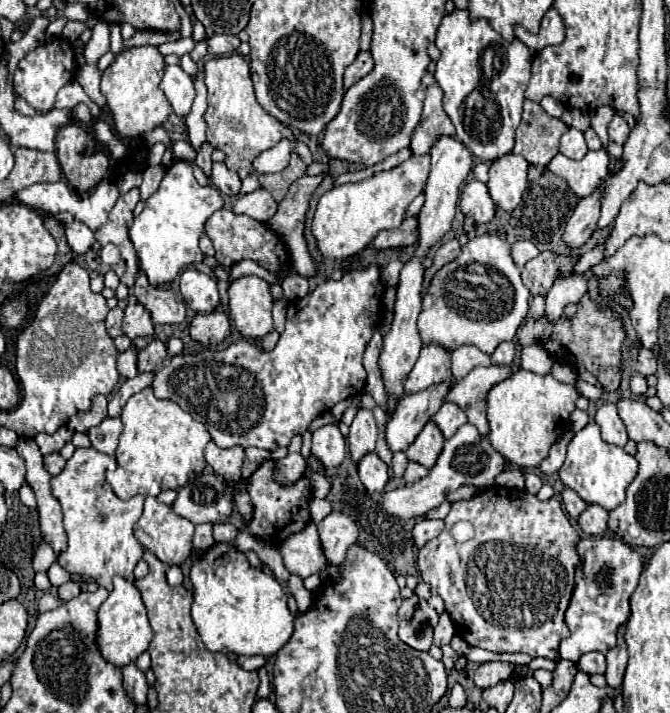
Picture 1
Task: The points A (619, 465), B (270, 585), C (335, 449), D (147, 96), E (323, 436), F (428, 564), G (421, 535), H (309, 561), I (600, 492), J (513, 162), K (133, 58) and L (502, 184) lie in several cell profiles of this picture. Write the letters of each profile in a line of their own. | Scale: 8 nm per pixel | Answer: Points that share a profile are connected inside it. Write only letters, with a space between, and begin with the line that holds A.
A I
B
C E
D K
F
G
H
J L

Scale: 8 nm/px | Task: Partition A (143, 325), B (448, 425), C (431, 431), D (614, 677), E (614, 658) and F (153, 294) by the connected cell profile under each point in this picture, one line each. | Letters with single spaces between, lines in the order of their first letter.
A
B
C
D E
F

